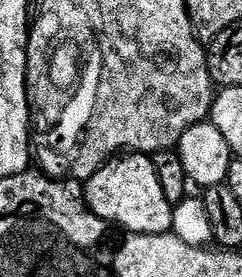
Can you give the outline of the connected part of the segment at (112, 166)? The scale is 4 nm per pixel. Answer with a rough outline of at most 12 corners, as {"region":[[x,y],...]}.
{"region":[[147,154],[85,182],[98,220],[136,236],[172,231],[173,204]]}

